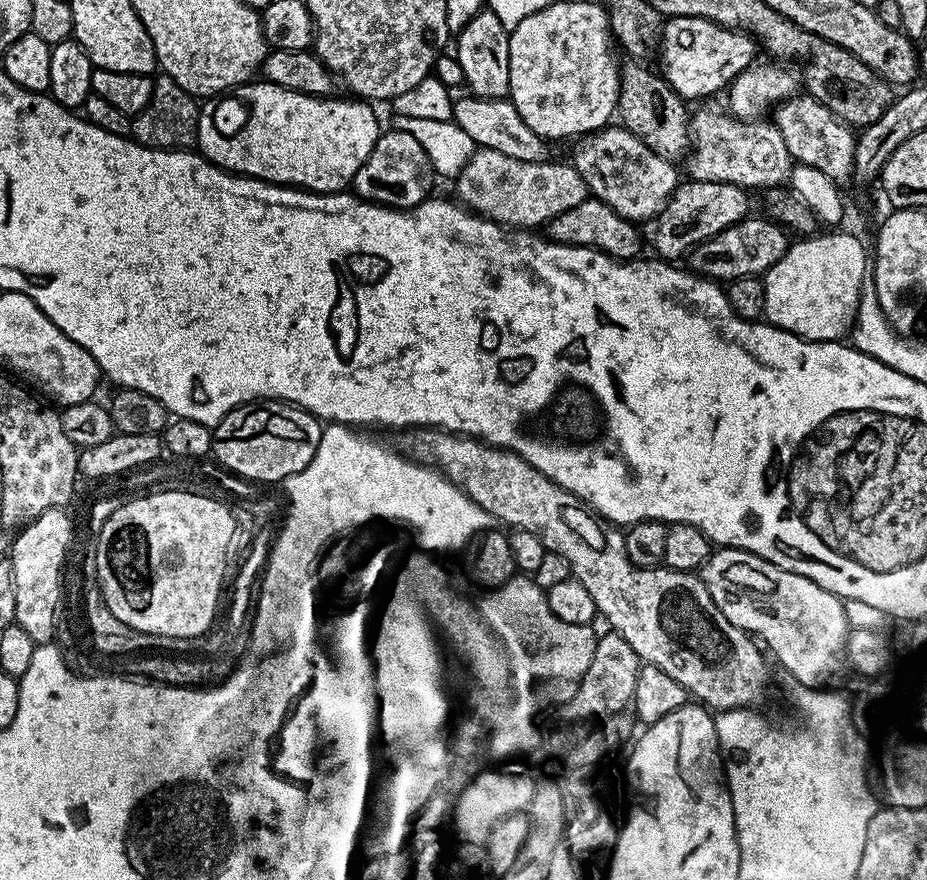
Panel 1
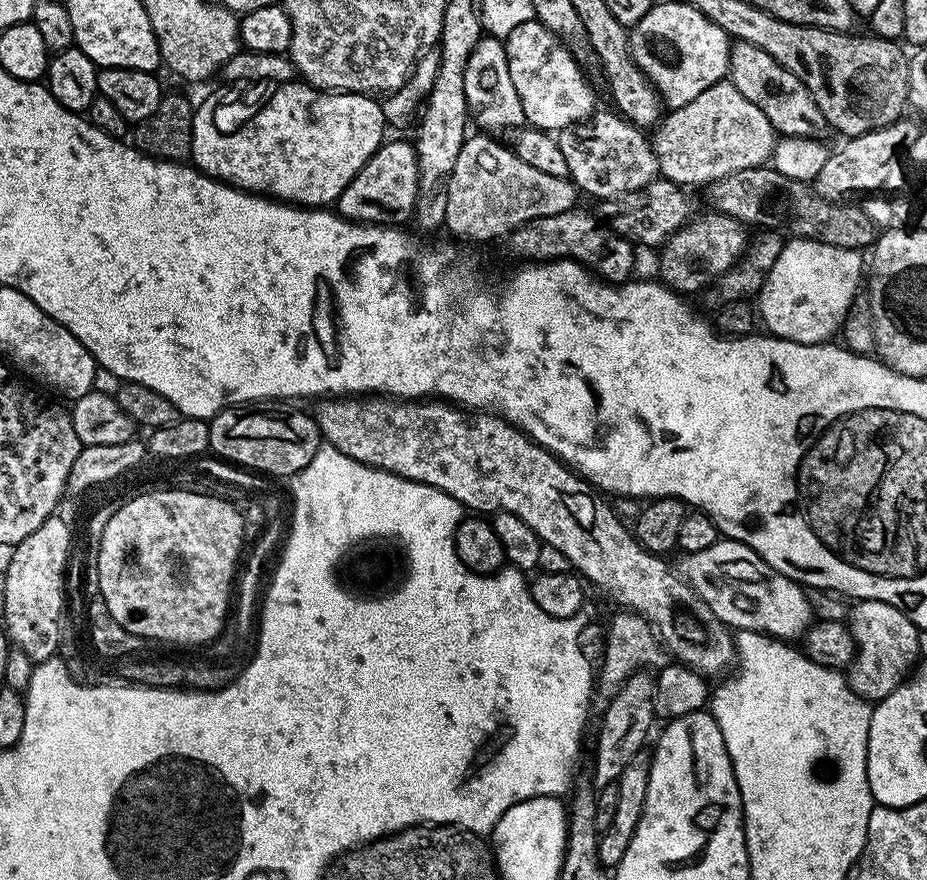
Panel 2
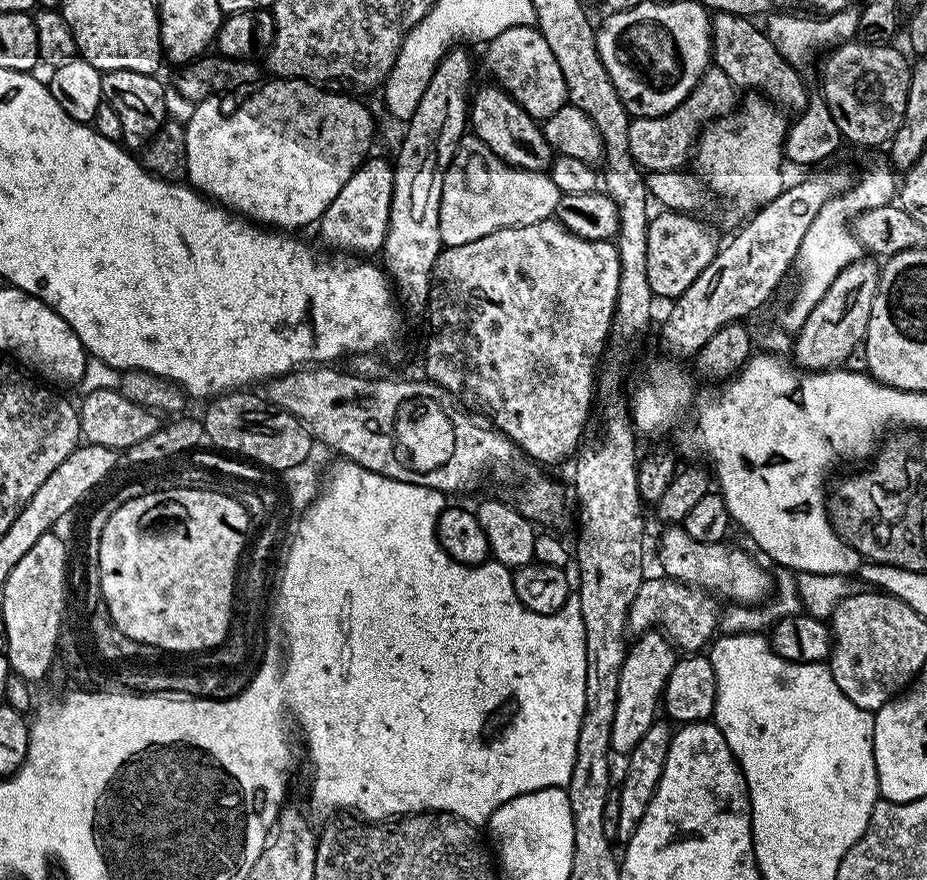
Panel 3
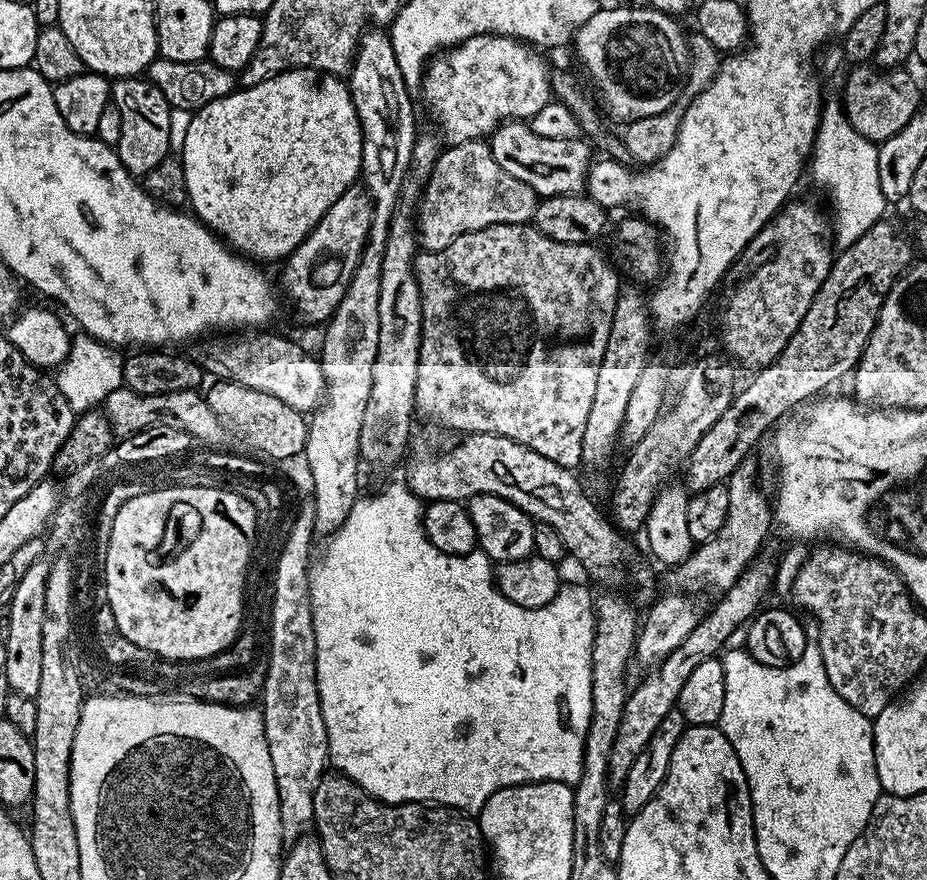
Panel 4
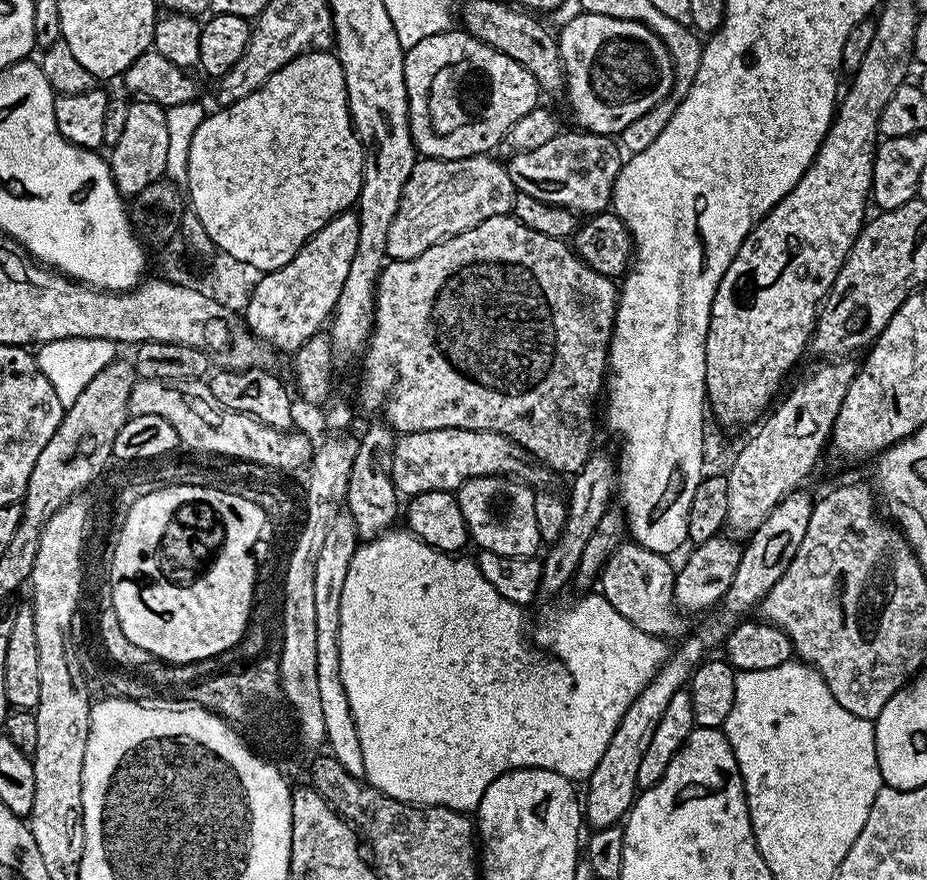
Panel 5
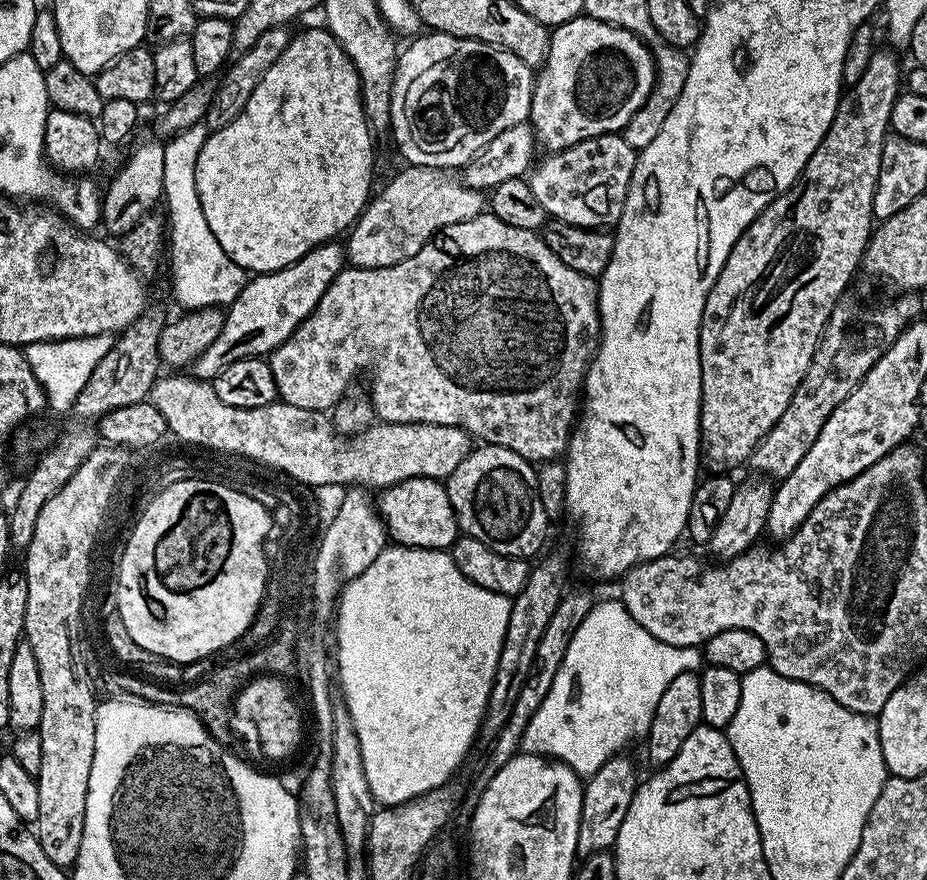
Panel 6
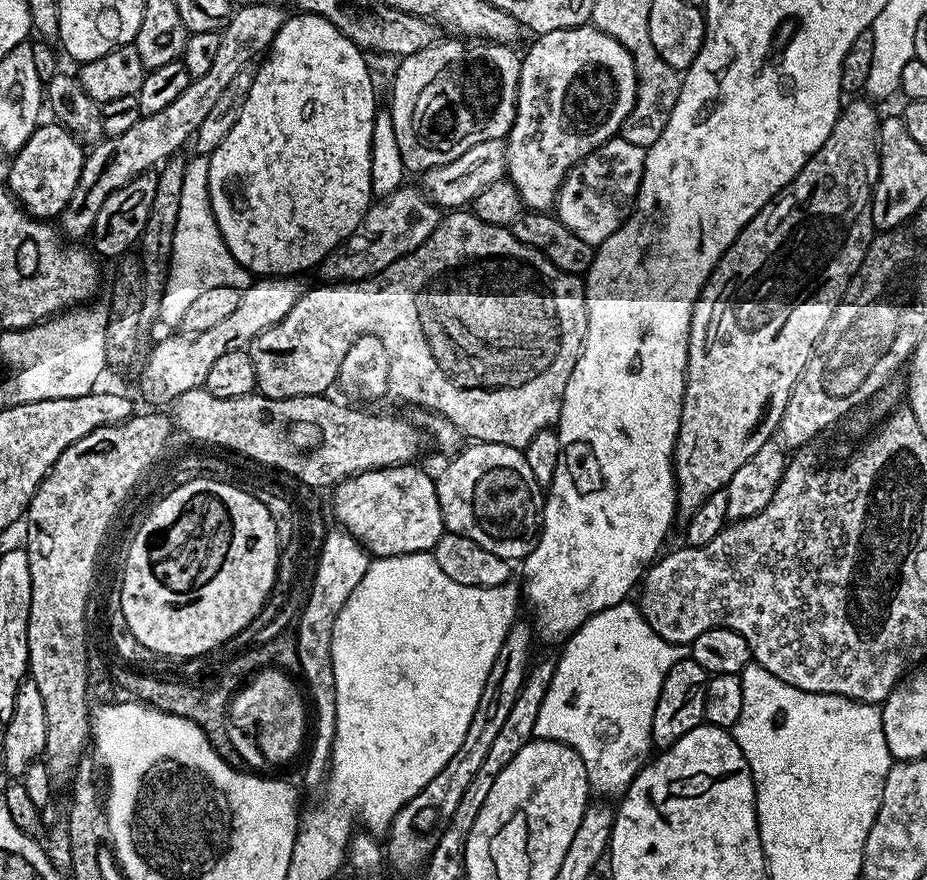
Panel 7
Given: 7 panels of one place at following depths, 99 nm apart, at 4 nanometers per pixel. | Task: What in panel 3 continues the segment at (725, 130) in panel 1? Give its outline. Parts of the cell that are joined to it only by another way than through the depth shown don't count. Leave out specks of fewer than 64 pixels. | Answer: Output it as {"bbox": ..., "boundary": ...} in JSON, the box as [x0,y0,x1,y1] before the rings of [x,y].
{"bbox":[630,66,738,173],"boundary":[[[715,66],[708,67],[702,78],[690,90],[687,98],[674,110],[661,116],[637,116],[630,126],[630,154],[636,160],[636,167],[645,173],[650,171],[674,171],[683,169],[689,163],[698,137],[702,129],[709,122],[729,115],[733,111],[732,103],[736,100],[738,89],[736,85],[722,74],[722,70]]]}

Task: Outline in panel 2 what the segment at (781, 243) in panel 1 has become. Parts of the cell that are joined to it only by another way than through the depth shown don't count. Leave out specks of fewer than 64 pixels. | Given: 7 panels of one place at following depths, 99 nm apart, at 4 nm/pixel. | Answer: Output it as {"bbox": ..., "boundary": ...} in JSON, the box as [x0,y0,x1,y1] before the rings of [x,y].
{"bbox":[658,210,749,293],"boundary":[[[712,210],[708,214],[709,216],[697,215],[689,220],[659,249],[658,276],[673,292],[703,293],[709,286],[715,285],[721,276],[725,276],[749,247],[749,229],[744,224],[718,211]]]}

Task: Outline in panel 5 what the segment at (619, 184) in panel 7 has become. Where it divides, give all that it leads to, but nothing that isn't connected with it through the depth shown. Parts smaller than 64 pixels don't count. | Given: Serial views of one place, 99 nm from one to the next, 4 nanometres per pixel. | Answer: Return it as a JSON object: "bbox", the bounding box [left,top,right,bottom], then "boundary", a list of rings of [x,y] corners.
{"bbox":[506,130,622,214],"boundary":[[[568,130],[561,131],[560,135],[550,138],[550,142],[546,142],[546,146],[538,146],[538,150],[530,150],[529,152],[517,152],[511,158],[512,161],[507,161],[506,167],[512,184],[516,187],[517,193],[525,192],[530,194],[530,198],[542,198],[542,202],[550,202],[551,204],[557,204],[558,206],[566,206],[577,214],[595,214],[598,212],[609,211],[612,202],[612,191],[614,190],[614,182],[618,178],[620,173],[620,165],[622,163],[622,148],[619,143],[613,137],[610,136],[599,136],[593,132],[585,132],[583,130]]]}

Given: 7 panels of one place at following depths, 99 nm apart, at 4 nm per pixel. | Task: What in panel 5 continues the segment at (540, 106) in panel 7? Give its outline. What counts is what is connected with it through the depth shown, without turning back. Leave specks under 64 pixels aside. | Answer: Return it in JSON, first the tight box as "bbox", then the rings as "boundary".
{"bbox":[559,11,672,137],"boundary":[[[581,11],[564,29],[559,29],[560,53],[564,63],[566,97],[572,107],[575,127],[599,136],[615,137],[634,118],[642,118],[672,92],[672,59],[666,46],[640,20],[606,18],[606,14]]]}

